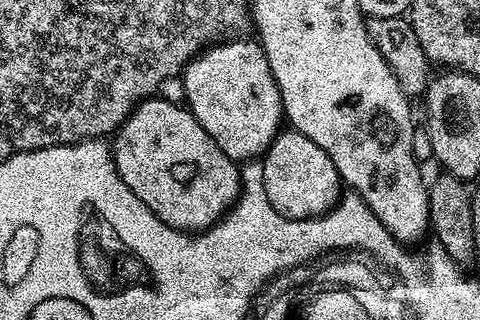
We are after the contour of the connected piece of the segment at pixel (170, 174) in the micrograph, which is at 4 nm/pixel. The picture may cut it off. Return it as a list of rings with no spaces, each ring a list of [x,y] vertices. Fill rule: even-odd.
[[[159,97],[144,100],[115,132],[110,150],[118,177],[130,185],[138,201],[179,231],[205,231],[219,223],[240,198],[241,168],[218,149],[187,106]]]

